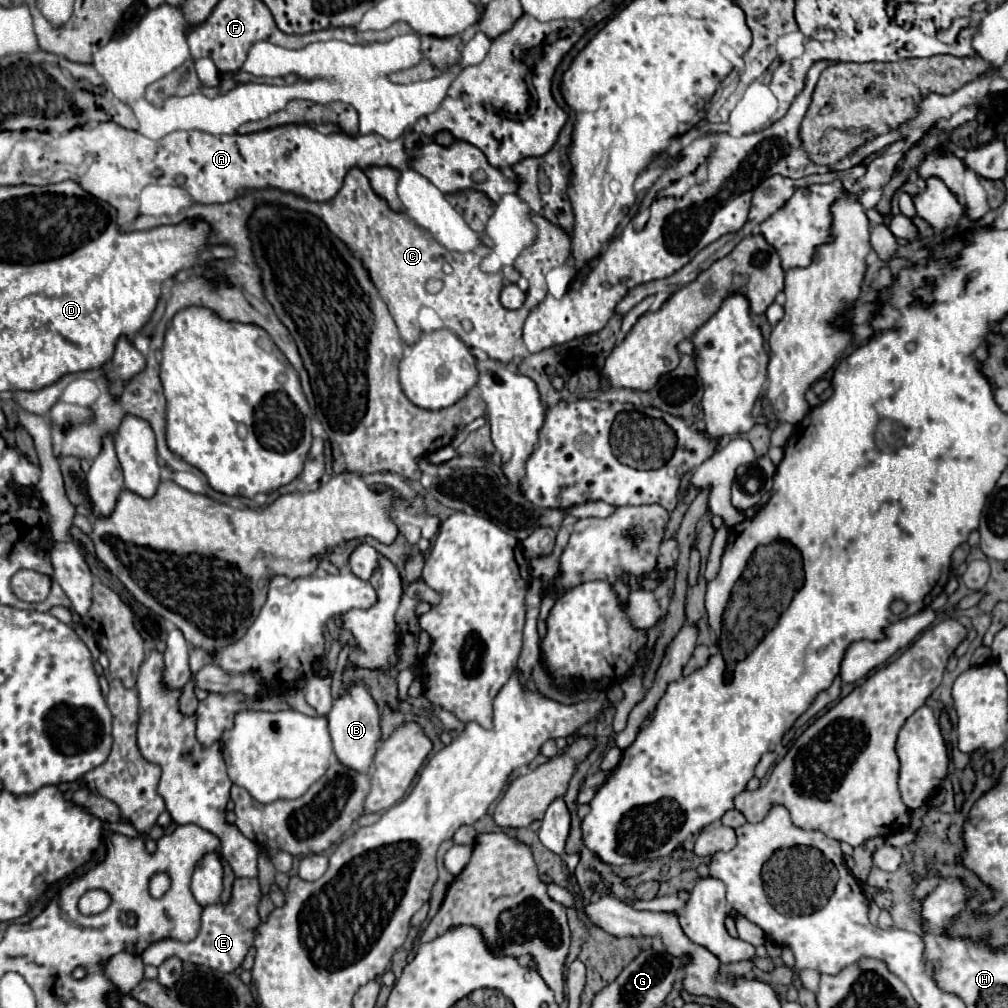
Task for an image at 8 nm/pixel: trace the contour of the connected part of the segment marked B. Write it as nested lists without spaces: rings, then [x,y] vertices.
[[[350,687],[342,699],[336,699],[332,703],[332,711],[328,713],[328,729],[338,761],[356,773],[368,773],[378,749],[376,745],[380,741],[380,713],[374,699],[364,687]]]

